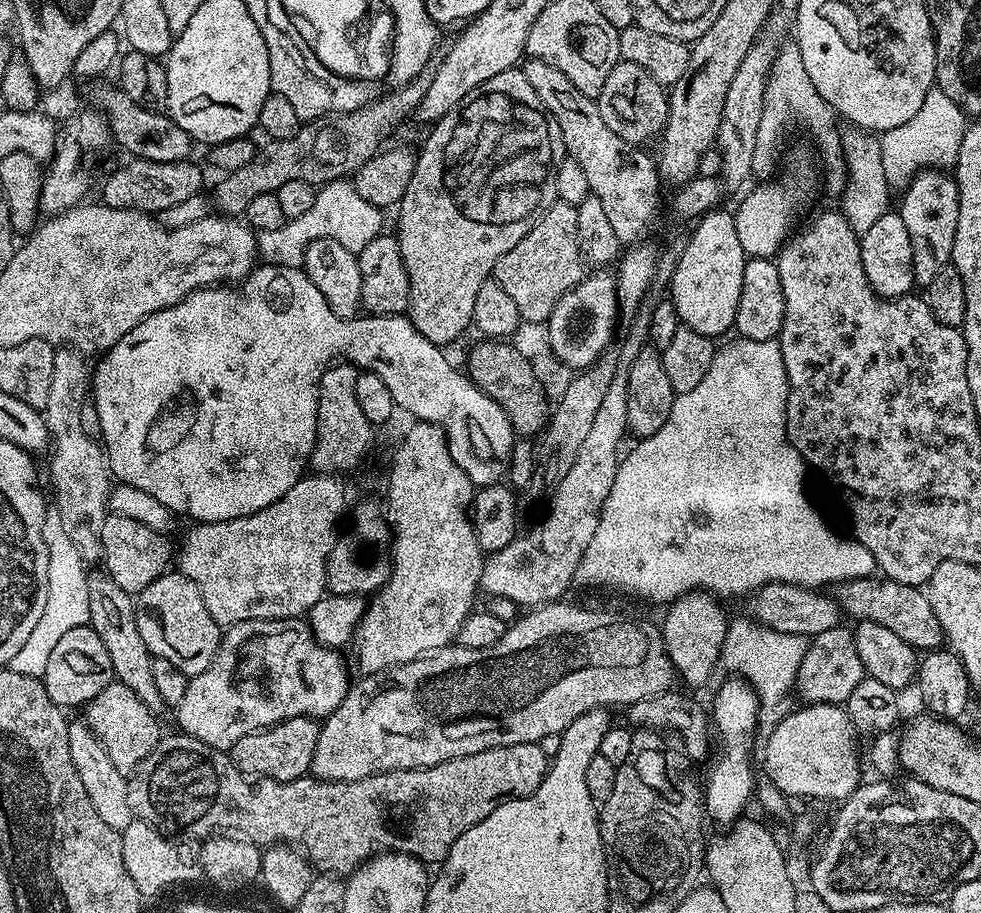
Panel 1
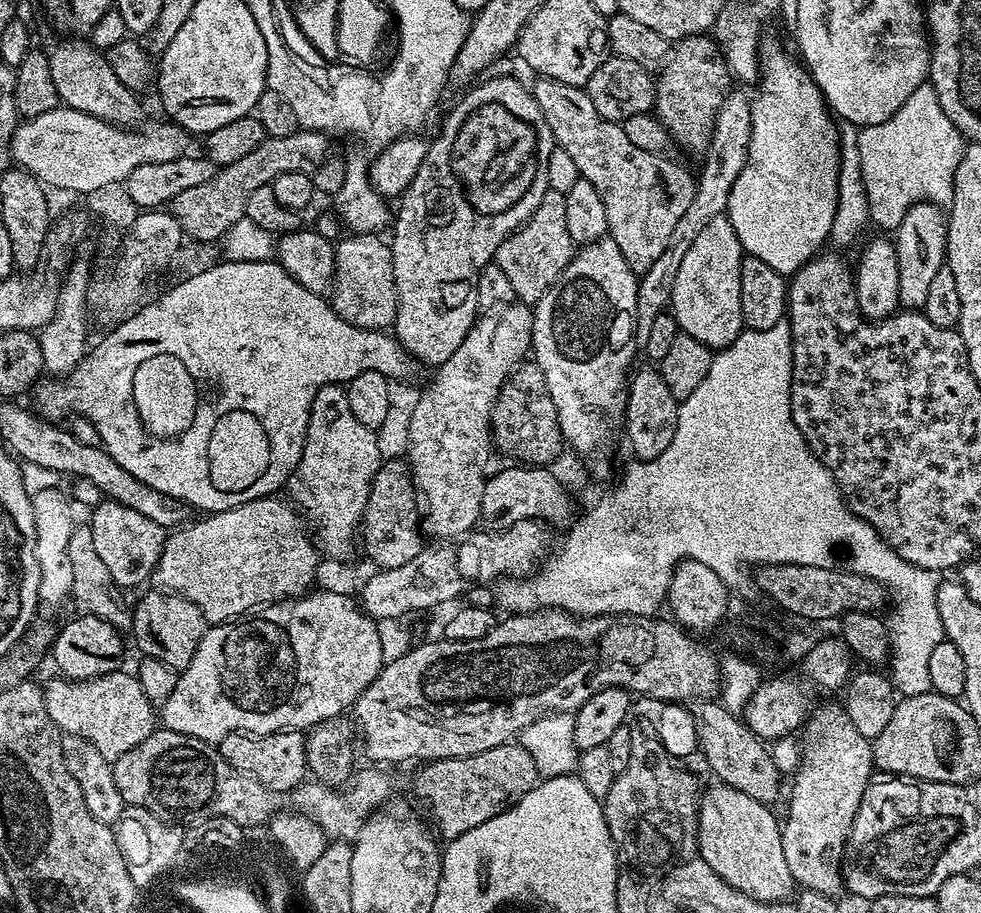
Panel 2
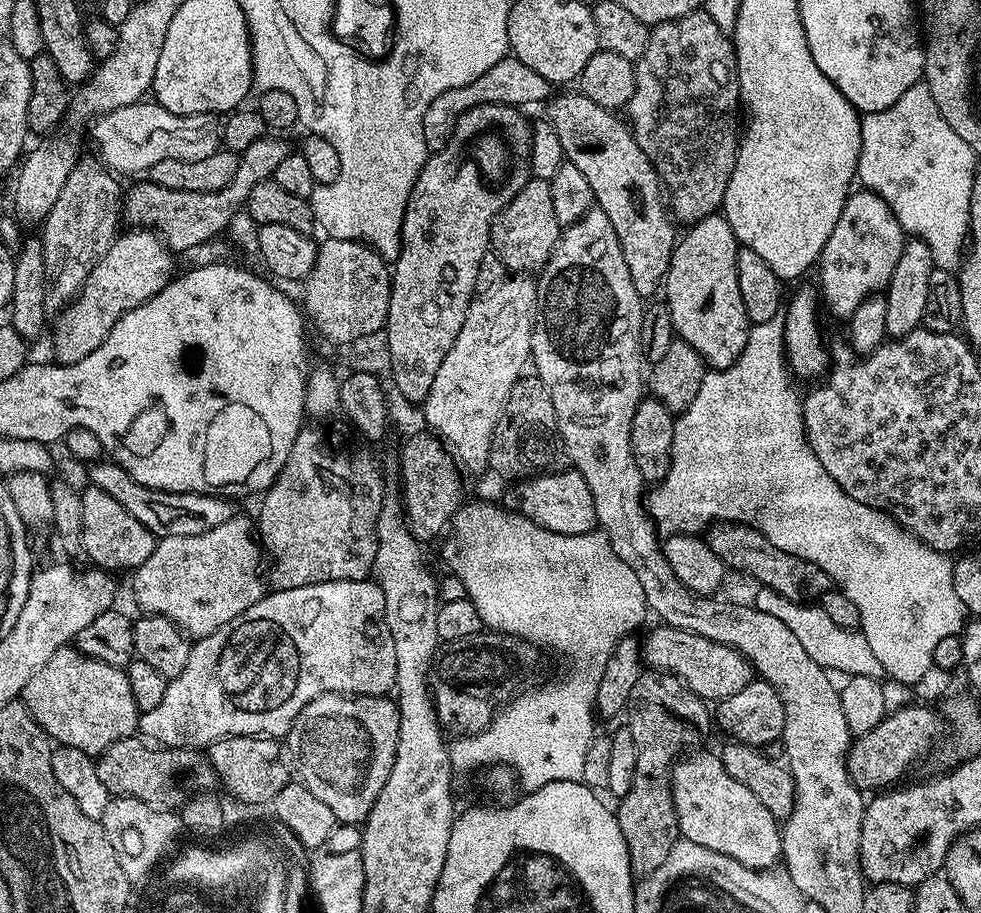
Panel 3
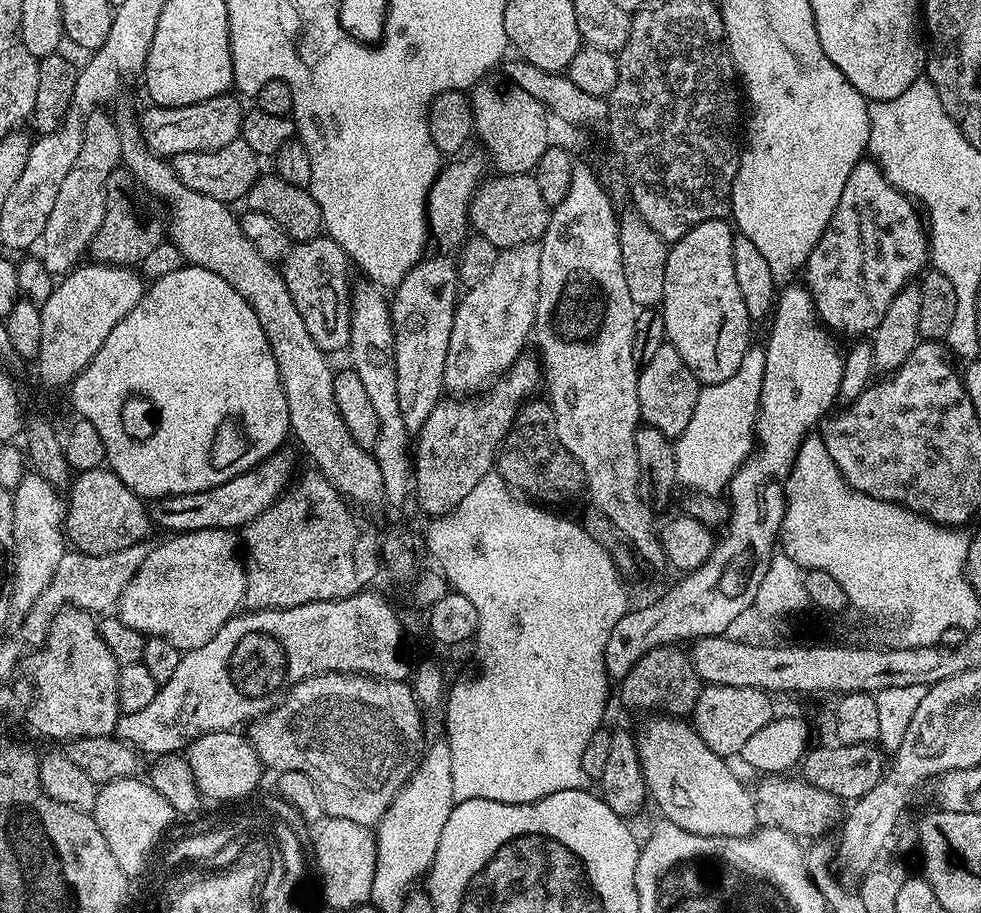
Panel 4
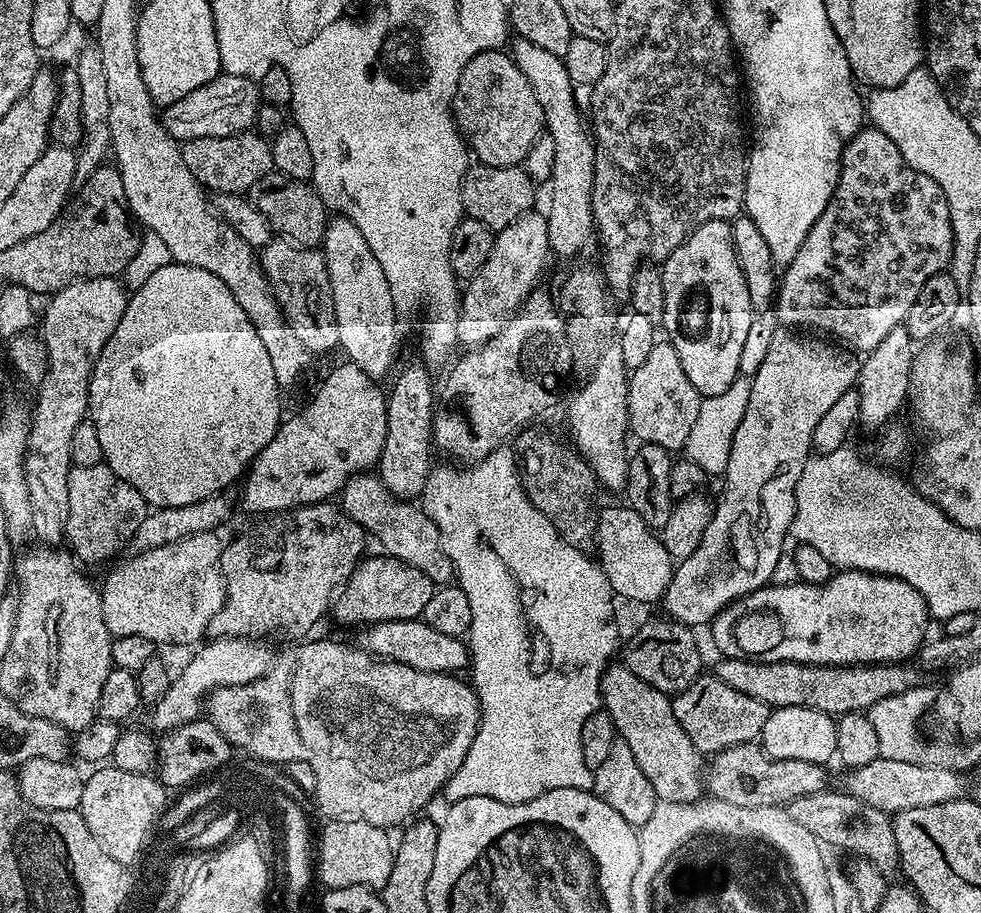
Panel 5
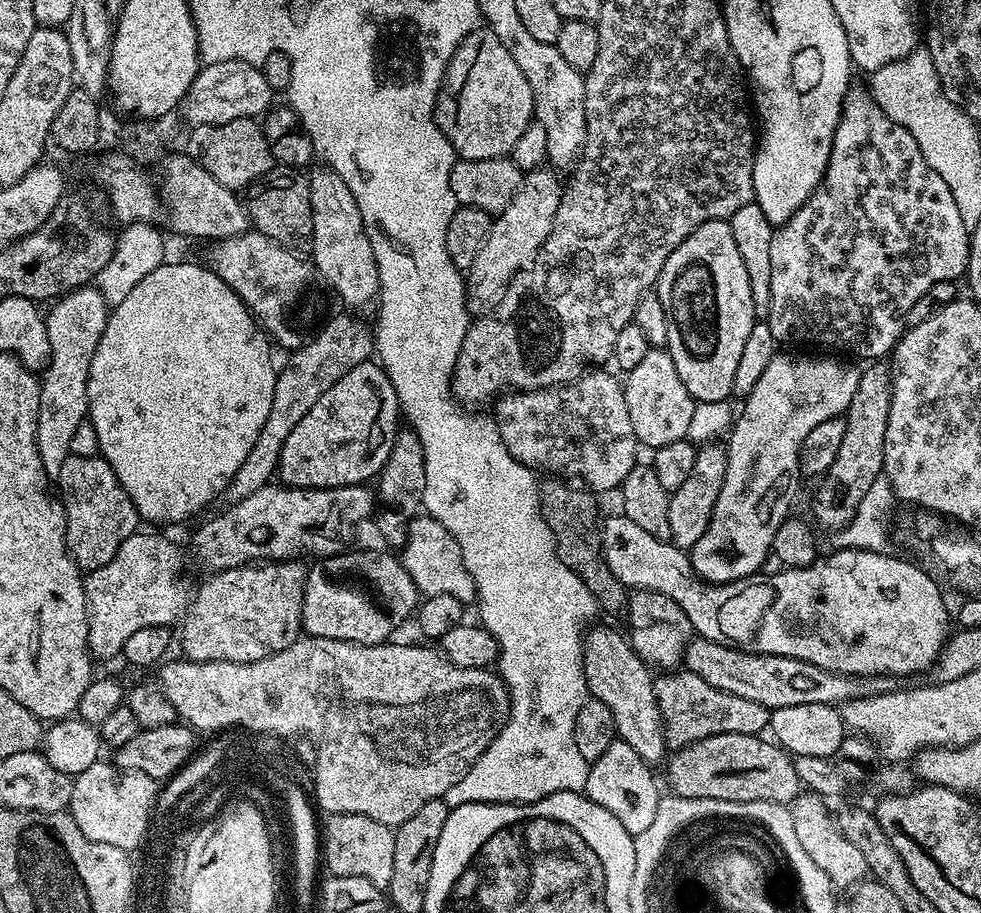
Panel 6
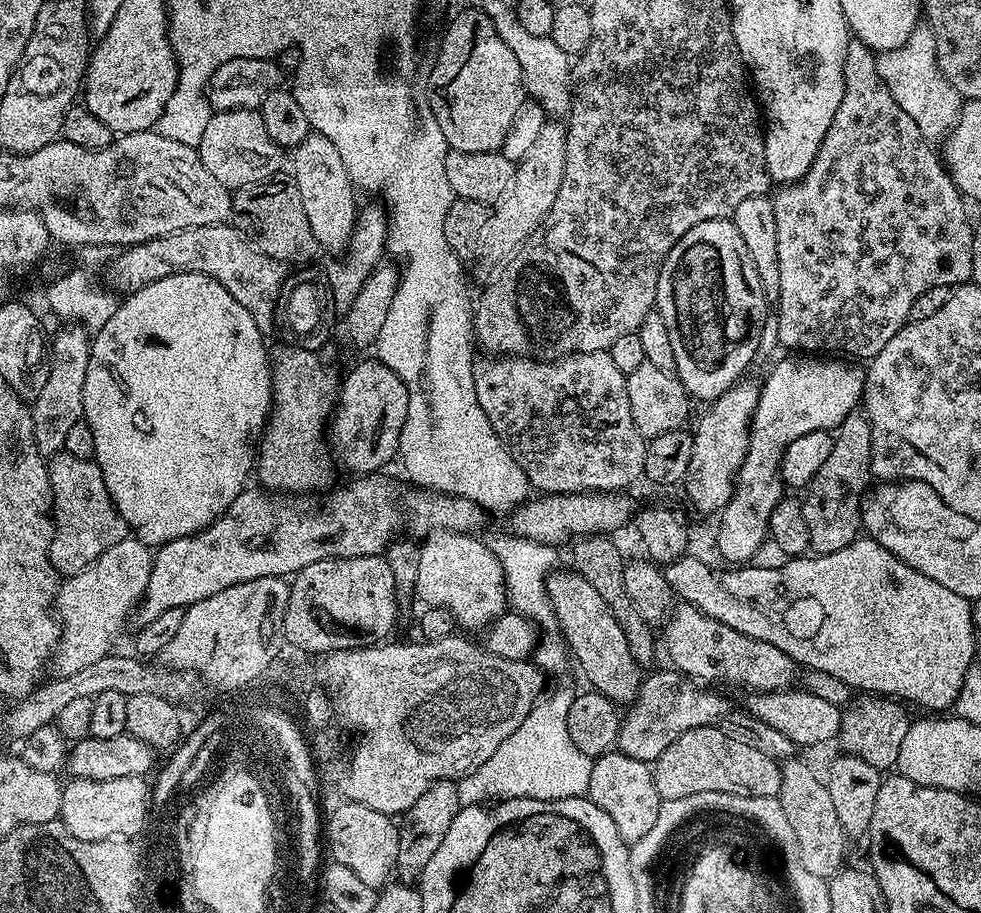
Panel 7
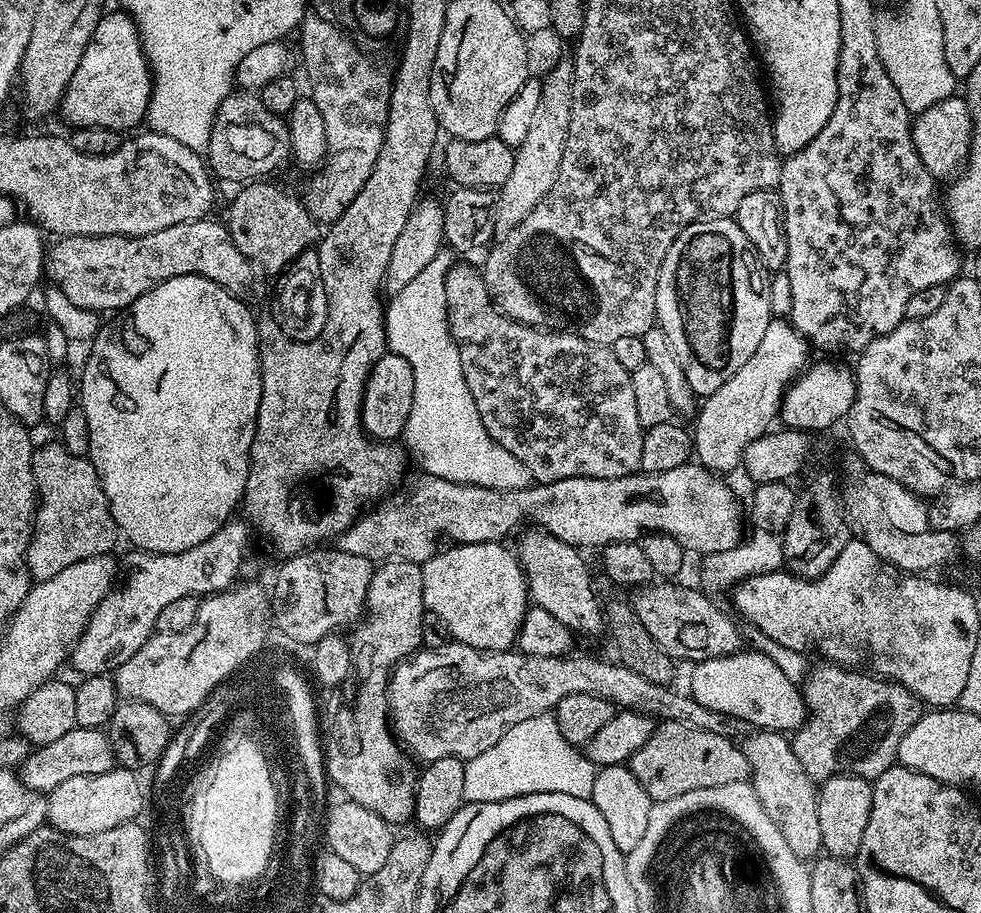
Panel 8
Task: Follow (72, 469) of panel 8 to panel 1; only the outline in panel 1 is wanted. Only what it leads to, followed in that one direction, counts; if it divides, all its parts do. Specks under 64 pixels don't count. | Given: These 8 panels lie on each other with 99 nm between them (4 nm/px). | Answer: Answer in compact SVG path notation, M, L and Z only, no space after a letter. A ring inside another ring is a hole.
M110 514L102 522L100 535L100 551L102 553L103 571L114 580L119 589L133 598L140 595L150 582L169 571L174 560L174 548L168 545L168 540L160 532L155 532L148 524L135 520L132 516L116 516Z

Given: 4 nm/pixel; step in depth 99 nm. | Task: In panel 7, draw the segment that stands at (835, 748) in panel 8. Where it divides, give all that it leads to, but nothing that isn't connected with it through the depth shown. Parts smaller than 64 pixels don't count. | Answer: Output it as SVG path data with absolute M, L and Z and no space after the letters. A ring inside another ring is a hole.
M864 694L853 699L840 713L840 730L838 744L850 756L857 756L870 766L881 770L891 769L898 758L898 750L902 750L902 738L906 738L906 730L910 716L904 713L905 705L895 699ZM860 699L860 700L859 700Z

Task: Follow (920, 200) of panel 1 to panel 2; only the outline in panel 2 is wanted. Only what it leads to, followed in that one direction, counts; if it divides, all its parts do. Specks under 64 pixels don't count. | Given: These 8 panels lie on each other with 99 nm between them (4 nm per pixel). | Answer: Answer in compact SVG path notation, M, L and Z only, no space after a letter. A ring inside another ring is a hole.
M915 204L906 210L902 222L894 229L898 258L898 298L904 310L923 310L933 279L946 266L948 226L946 212L939 204Z

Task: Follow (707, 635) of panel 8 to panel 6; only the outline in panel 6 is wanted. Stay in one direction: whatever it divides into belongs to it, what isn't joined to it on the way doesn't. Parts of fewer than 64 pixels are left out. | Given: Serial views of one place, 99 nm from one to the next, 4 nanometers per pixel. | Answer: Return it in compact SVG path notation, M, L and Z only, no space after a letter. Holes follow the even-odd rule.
M699 638L688 641L682 664L687 671L710 682L710 686L718 686L718 690L726 690L726 694L738 694L738 698L750 698L750 702L762 702L762 706L769 710L811 704L839 706L846 700L870 698L894 692L898 687L895 676L843 676L837 672L822 670L822 666L802 662L798 658L745 652L730 644Z

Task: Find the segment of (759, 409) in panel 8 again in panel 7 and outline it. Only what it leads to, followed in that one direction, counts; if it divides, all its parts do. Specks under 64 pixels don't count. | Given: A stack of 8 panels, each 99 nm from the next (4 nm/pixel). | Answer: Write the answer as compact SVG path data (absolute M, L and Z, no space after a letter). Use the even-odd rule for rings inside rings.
M737 382L732 385L730 390L726 390L717 400L711 401L707 405L708 408L700 416L696 428L692 432L692 441L694 442L694 451L690 457L690 466L686 469L686 474L682 481L682 489L684 488L684 496L692 503L692 508L702 515L708 516L719 513L720 509L726 506L726 502L730 502L732 497L732 485L736 483L736 475L742 464L742 458L746 456L748 449L748 431L752 425L752 415L756 409L756 403L760 397L760 384L744 384L745 382Z

